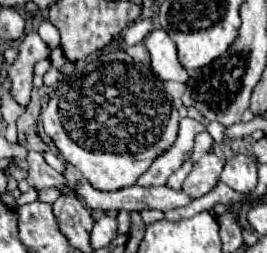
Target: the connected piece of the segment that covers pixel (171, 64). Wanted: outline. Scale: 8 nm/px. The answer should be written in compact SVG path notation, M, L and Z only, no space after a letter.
M162 28L152 30L144 38L144 46L150 52L152 71L162 82L166 80L186 82L188 80L188 72L178 62L176 44L170 40L170 36Z

